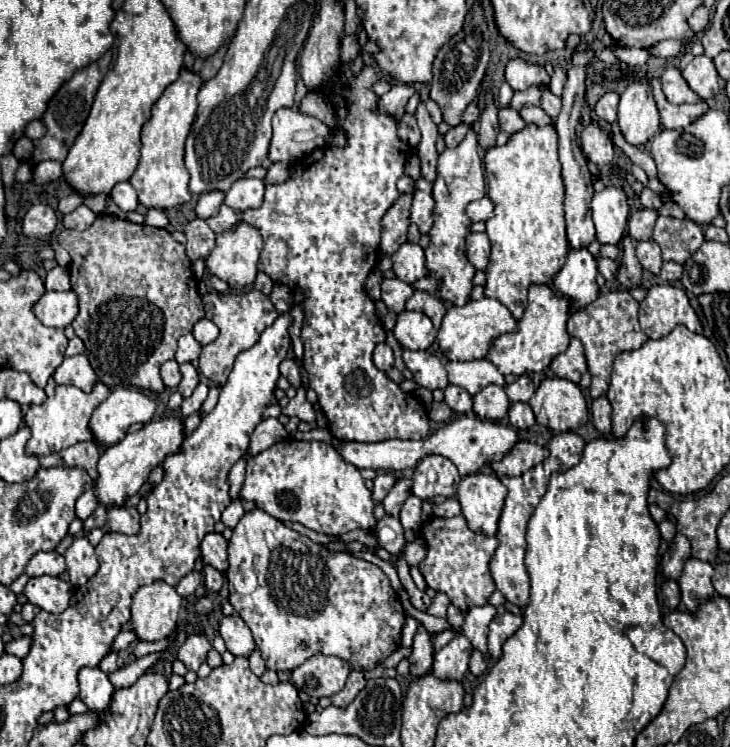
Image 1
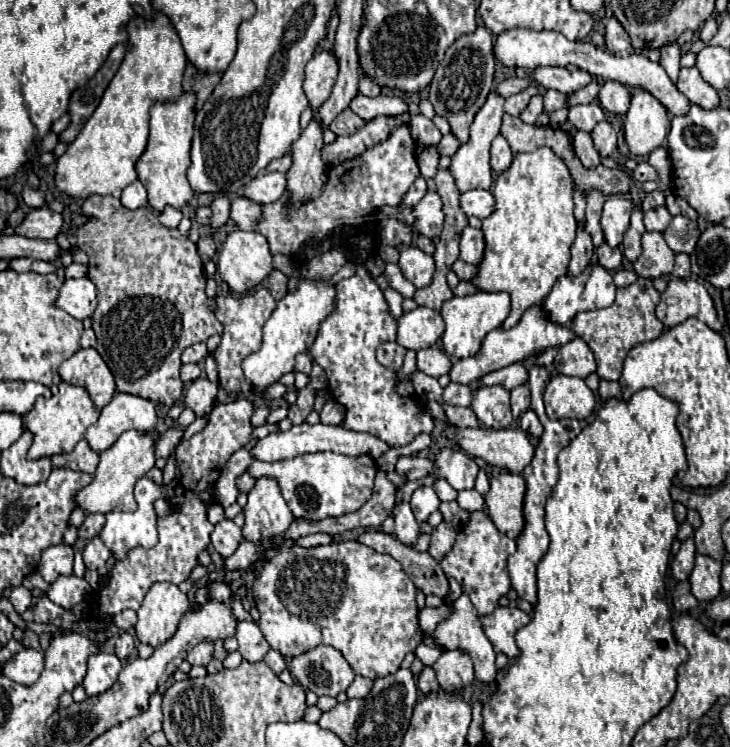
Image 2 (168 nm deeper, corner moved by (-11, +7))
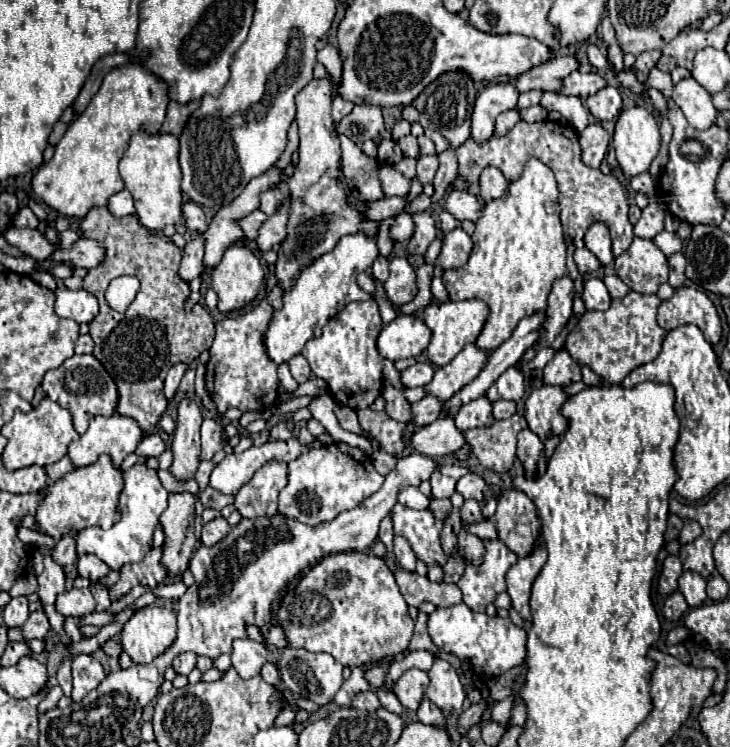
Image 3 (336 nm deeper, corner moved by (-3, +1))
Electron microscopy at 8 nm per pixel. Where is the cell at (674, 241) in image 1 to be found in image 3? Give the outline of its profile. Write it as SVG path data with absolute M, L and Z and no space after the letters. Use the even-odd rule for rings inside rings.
M662 231L654 237L654 243L660 247L660 251L668 257L668 255L674 255L678 251L682 251L682 241L676 233L670 233L670 231Z

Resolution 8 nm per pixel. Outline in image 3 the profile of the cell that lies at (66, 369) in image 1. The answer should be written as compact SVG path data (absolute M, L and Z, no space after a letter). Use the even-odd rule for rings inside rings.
M72 355L58 369L52 369L44 375L42 389L50 401L58 403L60 407L64 407L72 413L74 429L80 435L88 429L90 417L94 417L94 415L110 417L116 413L116 405L118 405L116 383L94 355Z

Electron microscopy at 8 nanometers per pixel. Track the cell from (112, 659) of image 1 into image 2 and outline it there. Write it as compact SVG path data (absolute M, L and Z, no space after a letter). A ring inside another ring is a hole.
M122 633L120 637L118 637L118 641L116 641L116 657L120 659L120 661L126 661L132 653L134 653L134 639L128 635L128 633Z

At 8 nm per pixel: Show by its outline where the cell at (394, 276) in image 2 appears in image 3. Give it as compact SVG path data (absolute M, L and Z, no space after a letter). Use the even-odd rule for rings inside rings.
M378 257L372 265L372 275L374 279L378 279L380 283L384 283L388 279L388 259L386 257Z

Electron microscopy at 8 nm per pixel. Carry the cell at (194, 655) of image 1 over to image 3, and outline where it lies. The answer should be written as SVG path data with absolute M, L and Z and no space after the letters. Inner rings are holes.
M180 653L174 661L172 661L172 669L178 673L178 675L188 675L196 665L196 655L194 653Z

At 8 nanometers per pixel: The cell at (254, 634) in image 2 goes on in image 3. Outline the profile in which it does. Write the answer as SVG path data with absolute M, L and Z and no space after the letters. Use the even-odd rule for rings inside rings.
M236 639L232 651L232 667L242 679L252 679L268 663L268 649L252 639Z

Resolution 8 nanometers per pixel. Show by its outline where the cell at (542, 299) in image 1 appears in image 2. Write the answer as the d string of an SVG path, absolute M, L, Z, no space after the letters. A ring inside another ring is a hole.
M532 305L520 319L520 323L512 329L494 329L486 335L486 339L482 341L482 349L480 353L468 357L468 359L460 359L454 363L452 371L450 371L450 379L456 383L464 383L464 385L472 385L476 383L482 375L502 369L506 365L512 363L522 363L534 355L544 353L550 347L560 347L566 345L568 341L574 339L574 333L570 329L566 329L564 325L558 325L554 321L550 321L550 317L544 313L542 305Z

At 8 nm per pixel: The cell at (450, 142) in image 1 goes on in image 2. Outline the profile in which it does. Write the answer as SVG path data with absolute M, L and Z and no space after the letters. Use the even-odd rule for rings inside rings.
M448 133L448 135L444 135L442 141L438 143L438 153L440 153L440 155L450 155L450 157L452 157L452 155L458 151L458 147L460 147L458 137L456 137L454 133Z

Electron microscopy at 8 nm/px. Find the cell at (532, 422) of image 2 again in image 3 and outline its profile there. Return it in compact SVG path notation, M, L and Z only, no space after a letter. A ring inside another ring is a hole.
M530 429L518 433L518 459L528 475L540 475L546 467L544 445L540 437L534 435Z

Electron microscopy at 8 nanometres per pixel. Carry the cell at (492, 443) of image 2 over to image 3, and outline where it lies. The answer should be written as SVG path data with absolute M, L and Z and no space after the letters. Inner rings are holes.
M438 419L430 425L424 425L416 431L412 431L406 441L412 449L416 449L422 455L428 457L446 457L456 451L456 447L462 447L466 443L464 435L456 431L456 425L452 419Z

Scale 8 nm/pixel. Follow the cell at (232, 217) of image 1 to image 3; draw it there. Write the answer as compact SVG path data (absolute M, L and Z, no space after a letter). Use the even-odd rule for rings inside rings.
M256 209L256 211L252 211L248 217L244 217L242 221L240 221L240 227L242 227L242 231L244 231L244 235L248 237L248 239L256 239L256 235L258 235L258 229L262 227L262 223L268 219L268 215L264 215L260 209Z

